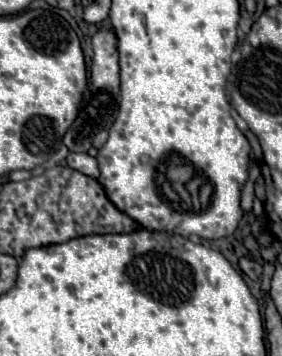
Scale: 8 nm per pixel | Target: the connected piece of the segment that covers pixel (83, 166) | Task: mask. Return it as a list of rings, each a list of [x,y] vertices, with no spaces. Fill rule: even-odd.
[[[70,152],[66,160],[68,160],[70,168],[74,168],[74,170],[78,170],[78,172],[90,176],[90,178],[100,178],[98,162],[90,154],[84,154],[84,152],[82,154],[74,154],[74,152]]]

